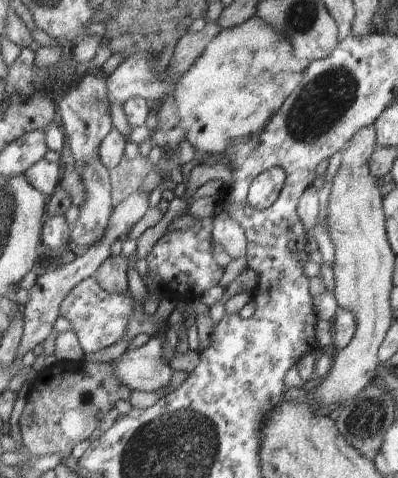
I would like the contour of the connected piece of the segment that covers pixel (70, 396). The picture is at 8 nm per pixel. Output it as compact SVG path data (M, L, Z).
M56 362L51 369L45 369L43 373L30 381L29 390L26 394L26 405L22 409L19 426L22 434L22 441L30 454L45 456L56 454L62 460L72 455L72 449L80 441L88 439L108 411L114 409L115 402L119 399L129 399L132 389L128 385L120 383L113 371L113 362Z

